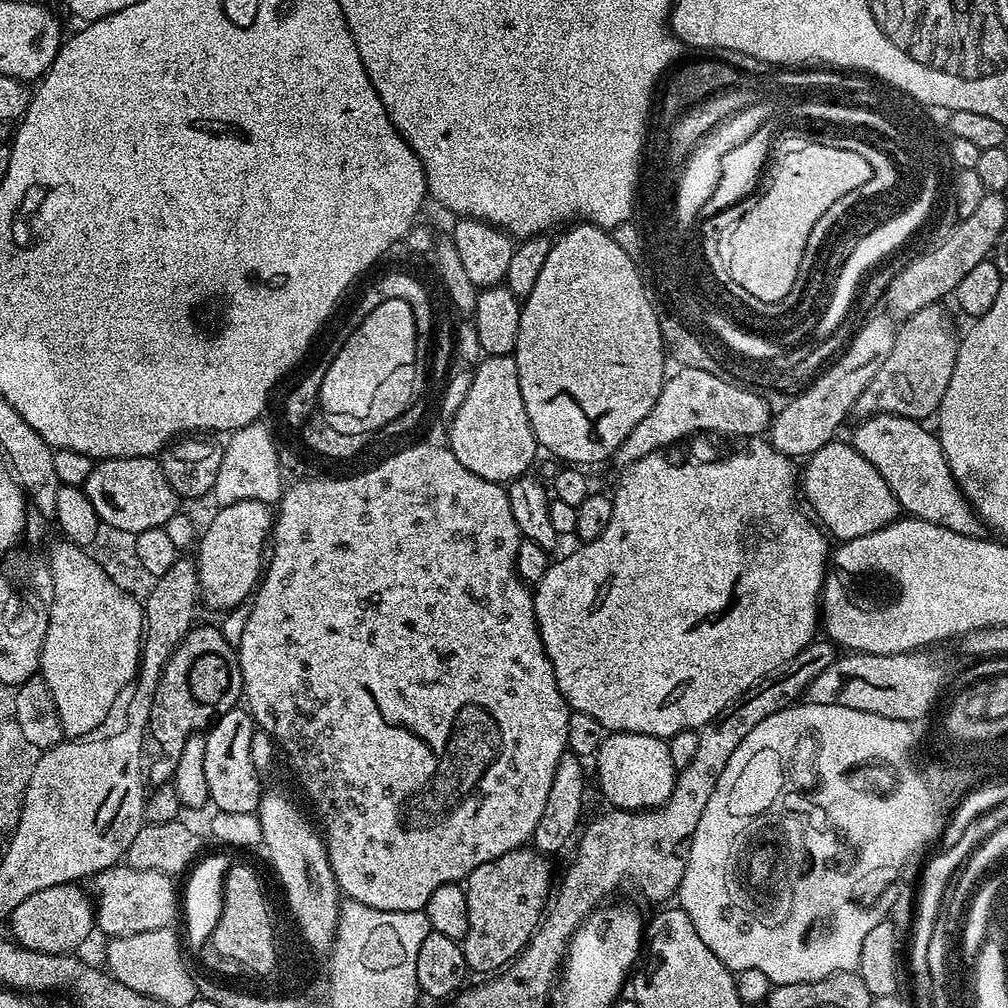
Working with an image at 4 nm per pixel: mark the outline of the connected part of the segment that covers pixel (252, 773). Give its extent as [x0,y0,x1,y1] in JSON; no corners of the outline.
[205,706,262,814]

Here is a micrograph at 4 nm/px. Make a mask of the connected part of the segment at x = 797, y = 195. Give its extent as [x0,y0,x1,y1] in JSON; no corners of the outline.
[724,138,874,299]

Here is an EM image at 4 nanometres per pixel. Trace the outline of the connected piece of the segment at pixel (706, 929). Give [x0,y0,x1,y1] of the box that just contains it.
[678,702,932,984]

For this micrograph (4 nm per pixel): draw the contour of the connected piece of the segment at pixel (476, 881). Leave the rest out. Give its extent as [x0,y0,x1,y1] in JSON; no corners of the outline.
[462,846,554,974]

